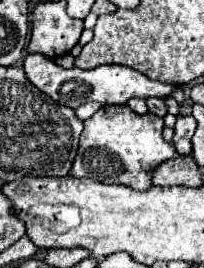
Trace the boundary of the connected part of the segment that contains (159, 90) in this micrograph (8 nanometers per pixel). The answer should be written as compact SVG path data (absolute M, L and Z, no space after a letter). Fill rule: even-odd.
M28 54L24 60L24 72L28 80L48 94L54 102L64 104L68 108L78 108L86 102L100 102L100 104L126 104L130 98L170 98L176 88L182 88L180 84L164 84L156 80L148 80L138 70L132 70L128 66L112 64L112 66L98 66L94 70L80 70L80 68L62 68L52 58L42 54Z

